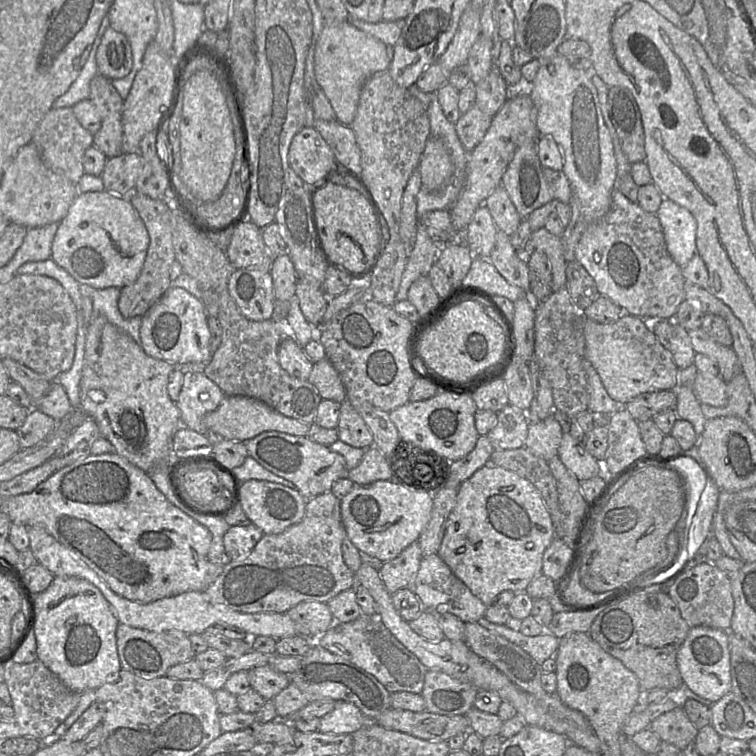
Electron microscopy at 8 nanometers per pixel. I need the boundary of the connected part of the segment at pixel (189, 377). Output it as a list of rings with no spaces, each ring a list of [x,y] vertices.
[[[186,372],[179,397],[175,402],[180,412],[181,424],[199,434],[208,434],[203,425],[203,417],[215,410],[225,396],[203,372]]]

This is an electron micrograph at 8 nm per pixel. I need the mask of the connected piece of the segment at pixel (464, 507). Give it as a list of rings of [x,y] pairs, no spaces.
[[[489,463],[459,485],[438,555],[488,608],[503,591],[525,592],[528,585],[542,574],[543,555],[554,538],[554,525],[538,489],[517,473]]]

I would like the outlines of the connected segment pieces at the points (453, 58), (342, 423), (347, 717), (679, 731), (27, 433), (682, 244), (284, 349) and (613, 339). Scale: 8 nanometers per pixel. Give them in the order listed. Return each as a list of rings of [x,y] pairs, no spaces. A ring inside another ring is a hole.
[[[469,4],[461,16],[452,40],[437,62],[450,73],[457,66],[467,61],[472,46],[480,36],[481,10],[472,8]]]
[[[347,400],[340,403],[336,431],[338,440],[352,447],[367,449],[373,445],[373,437],[369,428]]]
[[[336,702],[332,711],[320,718],[318,731],[332,734],[353,734],[367,723],[357,706]]]
[[[680,706],[658,716],[651,722],[649,729],[661,741],[673,744],[680,750],[694,741],[698,732]]]
[[[30,409],[23,425],[16,430],[20,449],[30,448],[42,442],[54,430],[57,423],[58,421],[40,410]]]
[[[662,197],[655,213],[660,221],[667,250],[684,267],[696,254],[696,221],[692,213],[667,197]]]
[[[283,337],[278,346],[278,362],[291,376],[308,380],[313,362],[305,354],[303,347],[292,337]]]
[[[625,312],[616,321],[607,324],[586,319],[584,336],[584,358],[591,362],[599,374],[608,395],[619,404],[627,404],[644,393],[675,390],[678,387],[678,368],[671,353],[654,334],[650,321]]]

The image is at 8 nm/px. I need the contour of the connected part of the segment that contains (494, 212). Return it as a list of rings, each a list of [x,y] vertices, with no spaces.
[[[500,185],[484,201],[498,230],[511,235],[519,227],[522,218],[507,191]]]

